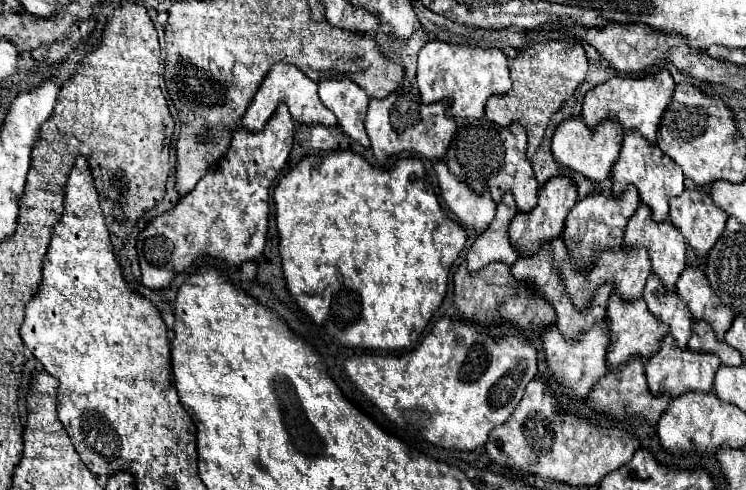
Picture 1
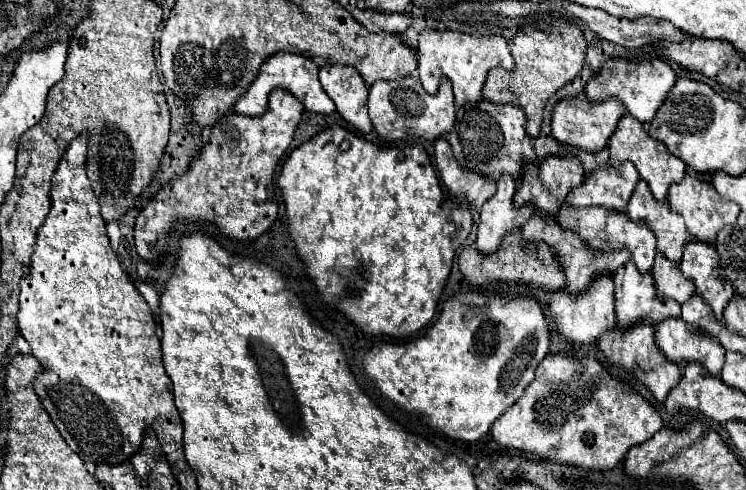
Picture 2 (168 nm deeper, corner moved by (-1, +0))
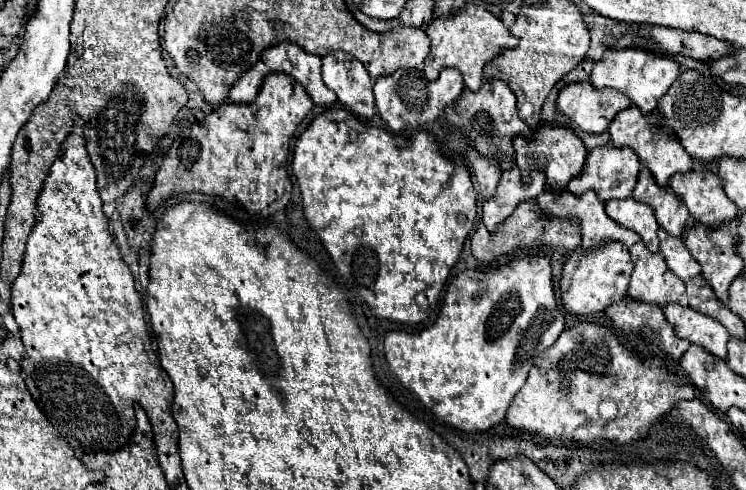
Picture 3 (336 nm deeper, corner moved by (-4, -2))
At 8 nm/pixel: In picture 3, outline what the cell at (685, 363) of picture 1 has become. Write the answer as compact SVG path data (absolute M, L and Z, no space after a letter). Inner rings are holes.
M671 304L663 308L667 322L673 326L675 336L689 340L691 344L703 346L711 354L721 360L727 360L727 340L729 334L717 320L695 312L691 308L683 308L679 304Z

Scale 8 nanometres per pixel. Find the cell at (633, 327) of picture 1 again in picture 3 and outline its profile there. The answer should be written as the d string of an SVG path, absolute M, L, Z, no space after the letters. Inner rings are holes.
M637 242L629 248L633 274L627 288L627 298L655 304L665 308L667 304L687 306L685 284L667 270L663 254L649 252L643 242Z

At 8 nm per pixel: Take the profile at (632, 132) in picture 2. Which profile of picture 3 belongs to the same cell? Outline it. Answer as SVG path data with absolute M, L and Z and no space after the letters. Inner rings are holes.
M629 106L629 108L625 108L623 112L619 112L615 116L615 120L609 126L609 134L611 134L613 146L617 146L617 148L627 146L627 148L631 148L639 156L639 160L651 170L657 186L661 186L661 188L667 188L669 178L673 174L689 172L693 168L691 156L677 142L675 134L669 130L665 118L657 110L651 112L649 116L645 116L645 114L641 114L641 110L637 106Z

